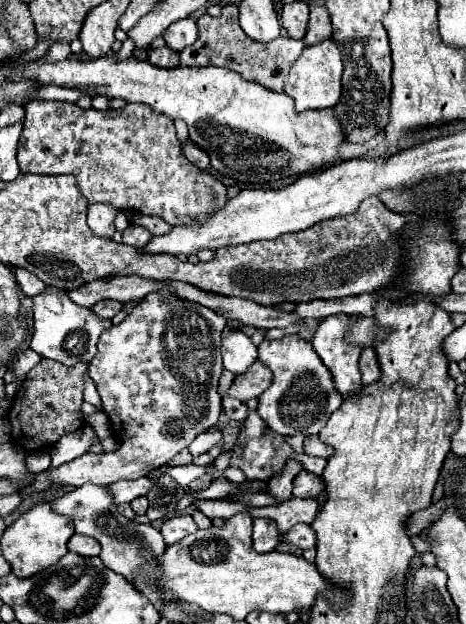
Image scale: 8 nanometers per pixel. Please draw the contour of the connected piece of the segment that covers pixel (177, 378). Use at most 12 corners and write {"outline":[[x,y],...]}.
{"outline":[[169,287],[103,331],[89,375],[119,449],[81,487],[163,467],[221,413],[227,319]]}

